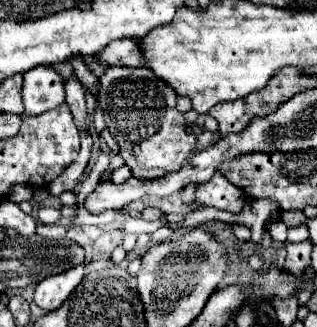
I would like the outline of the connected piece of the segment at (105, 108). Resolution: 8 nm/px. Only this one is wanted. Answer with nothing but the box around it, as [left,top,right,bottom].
[96,66,198,178]

